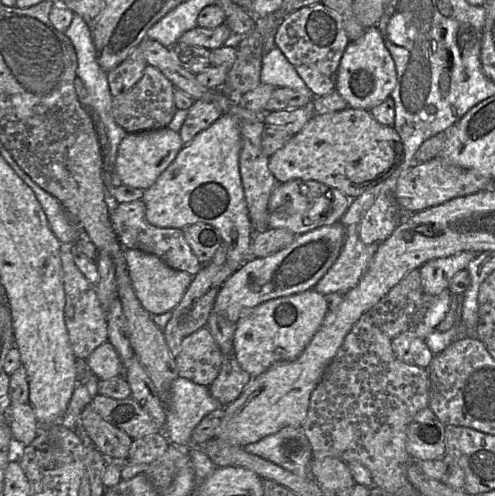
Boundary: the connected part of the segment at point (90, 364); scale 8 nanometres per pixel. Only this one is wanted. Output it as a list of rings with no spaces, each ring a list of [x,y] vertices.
[[[108,341],[98,346],[86,360],[86,367],[98,380],[124,376],[125,367]]]

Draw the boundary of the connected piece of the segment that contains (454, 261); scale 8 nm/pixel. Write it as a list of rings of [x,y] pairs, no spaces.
[[[465,251],[447,258],[435,259],[422,265],[419,272],[423,291],[428,295],[439,295],[448,289],[454,275],[466,269],[478,254]]]

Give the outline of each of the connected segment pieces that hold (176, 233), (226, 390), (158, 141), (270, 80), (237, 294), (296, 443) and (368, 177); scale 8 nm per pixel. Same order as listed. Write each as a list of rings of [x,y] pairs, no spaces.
[[[142,200],[113,204],[111,207],[110,221],[124,249],[136,249],[155,255],[170,268],[184,271],[191,276],[195,276],[202,268],[202,264],[187,244],[182,229],[159,228],[151,225],[146,220],[146,206]]]
[[[234,352],[225,354],[222,355],[220,372],[208,389],[211,396],[218,400],[222,407],[226,407],[241,395],[251,378],[252,376],[240,367]]]
[[[167,126],[161,129],[127,133],[118,146],[114,173],[120,184],[146,190],[174,161],[184,144],[178,132]]]
[[[277,47],[263,56],[260,82],[275,87],[291,88],[305,96],[315,97],[297,73],[295,67]]]
[[[338,222],[297,235],[289,246],[272,255],[249,258],[220,287],[212,311],[236,324],[245,312],[263,302],[314,288],[339,257],[345,236],[345,228]]]
[[[284,427],[243,448],[247,453],[269,460],[300,477],[310,476],[309,467],[313,453],[301,427]]]
[[[347,107],[341,111],[314,114],[301,131],[269,157],[268,168],[278,183],[291,180],[313,180],[338,189],[355,199],[387,179],[400,166],[404,149],[393,126],[380,124],[369,110]]]

